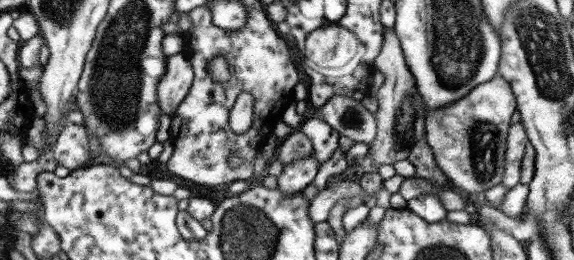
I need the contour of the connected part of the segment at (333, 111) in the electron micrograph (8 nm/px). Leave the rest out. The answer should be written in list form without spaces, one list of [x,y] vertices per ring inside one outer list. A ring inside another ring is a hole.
[[[334,94],[315,110],[315,114],[339,136],[346,136],[354,142],[370,145],[375,137],[375,114],[351,97]]]

